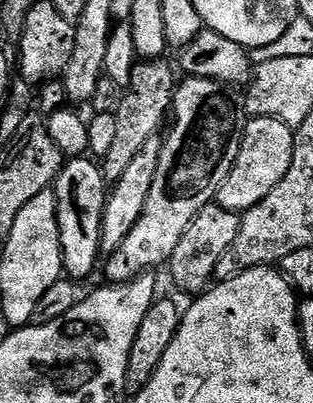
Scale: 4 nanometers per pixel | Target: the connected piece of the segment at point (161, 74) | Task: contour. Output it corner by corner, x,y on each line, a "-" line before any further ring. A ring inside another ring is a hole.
141,61
134,67
128,88
116,104
115,137
111,140
111,149
103,156
106,184
118,183
127,165
131,165
135,157
139,157
143,145
147,145
147,141
154,138
166,126
167,116
173,106
174,90
173,71
165,61

